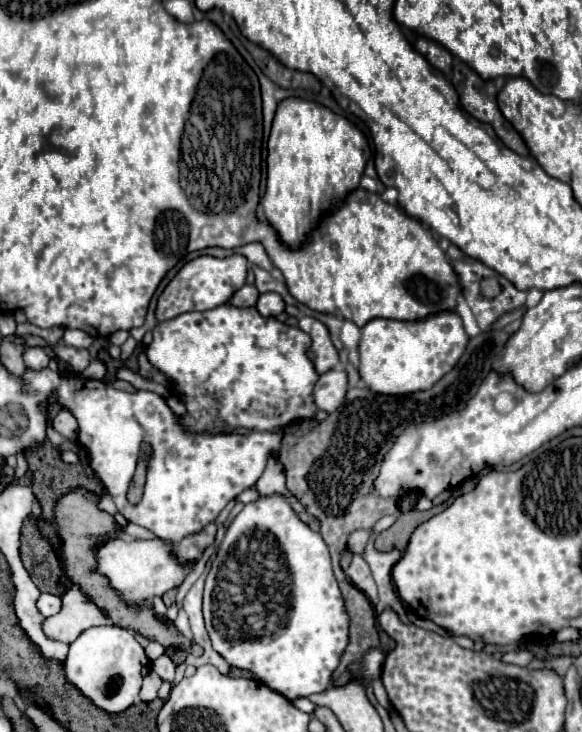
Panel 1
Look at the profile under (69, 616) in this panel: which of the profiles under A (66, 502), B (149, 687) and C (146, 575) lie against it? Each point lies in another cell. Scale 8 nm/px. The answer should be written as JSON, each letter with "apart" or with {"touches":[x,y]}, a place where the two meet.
{"A":{"touches":[92,602]},"B":"apart","C":"apart"}

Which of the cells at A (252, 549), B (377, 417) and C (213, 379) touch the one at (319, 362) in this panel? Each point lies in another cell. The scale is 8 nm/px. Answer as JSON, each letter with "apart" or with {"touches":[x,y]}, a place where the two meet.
{"A":"apart","B":"apart","C":{"touches":[307,349]}}

